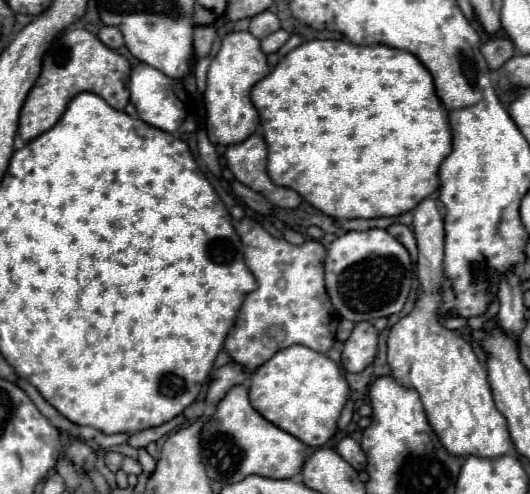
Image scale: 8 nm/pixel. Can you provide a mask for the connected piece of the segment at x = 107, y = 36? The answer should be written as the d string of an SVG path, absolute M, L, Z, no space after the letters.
M103 26L103 28L99 30L99 40L101 40L107 48L111 48L111 50L119 50L119 48L125 44L121 32L119 32L115 26Z

